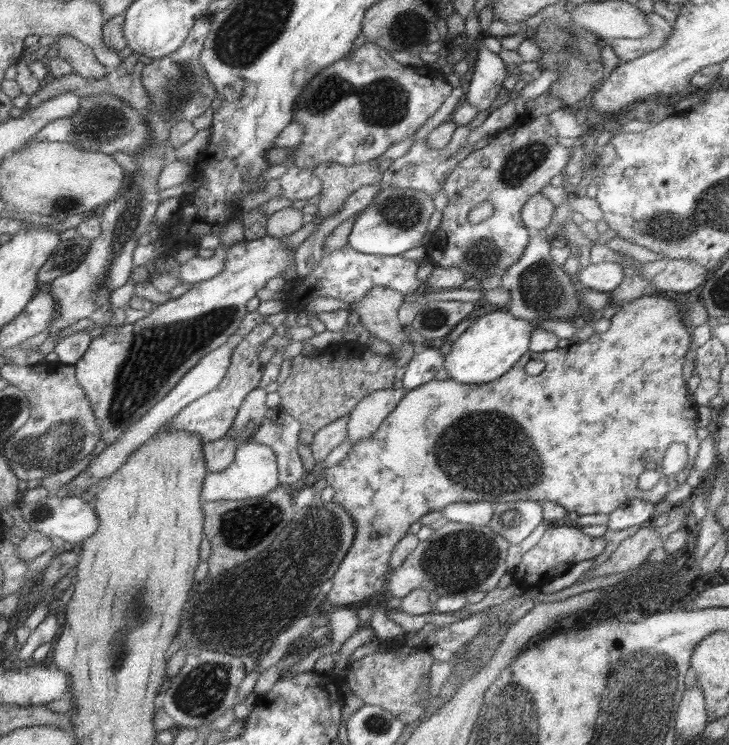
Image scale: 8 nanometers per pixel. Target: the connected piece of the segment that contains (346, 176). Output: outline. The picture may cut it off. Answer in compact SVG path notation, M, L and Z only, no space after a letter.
M369 160L368 162L365 162L363 164L353 164L351 166L342 166L341 164L335 164L335 163L322 163L322 164L319 164L318 166L315 166L313 168L312 172L314 173L314 176L316 178L319 178L319 181L322 183L321 190L320 190L321 197L319 197L319 201L317 202L317 204L314 204L315 206L317 206L317 210L315 210L315 214L312 215L311 217L307 218L307 219L312 219L313 216L319 216L319 220L323 220L325 218L328 218L329 216L333 216L333 214L335 214L335 212L337 212L337 210L339 210L339 208L341 208L341 206L343 206L343 202L345 202L345 198L347 198L347 196L349 196L349 194L351 194L351 192L353 192L353 190L357 190L359 187L363 187L363 186L370 186L370 185L373 185L373 184L377 185L381 181L381 178L382 178L382 174L381 174L381 172L379 172L379 166L377 165L377 162L375 162L375 160Z

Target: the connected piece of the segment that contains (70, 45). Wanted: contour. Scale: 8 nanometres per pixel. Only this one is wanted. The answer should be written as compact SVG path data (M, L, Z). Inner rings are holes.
M59 35L57 43L57 57L71 65L72 72L85 79L99 79L107 74L108 70L95 58L92 48L77 41L69 35Z

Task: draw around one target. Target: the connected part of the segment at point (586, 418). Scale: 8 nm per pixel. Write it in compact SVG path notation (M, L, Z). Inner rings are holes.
M658 294L641 296L635 300L623 303L623 305L616 308L609 322L611 324L608 327L609 330L606 330L603 334L593 333L593 336L587 338L583 344L569 343L569 348L555 347L553 350L541 352L531 352L528 350L525 354L521 355L521 358L505 374L491 382L485 384L460 384L449 378L444 380L435 380L433 378L430 382L407 391L373 434L363 438L363 440L359 440L359 442L352 443L351 448L342 460L323 471L322 476L325 478L326 484L334 489L332 500L337 504L341 504L355 520L353 542L351 542L345 558L341 560L337 570L333 573L333 577L330 579L333 585L327 593L327 600L329 600L332 606L345 607L345 605L355 604L359 600L365 602L365 599L369 599L369 596L374 596L381 592L385 587L387 575L390 572L389 556L391 556L391 551L397 542L401 540L401 537L406 535L408 528L417 526L419 518L423 514L427 514L427 512L434 510L441 512L443 507L452 502L463 502L465 500L465 496L463 496L465 490L469 490L471 494L481 494L481 496L473 496L473 500L485 500L485 502L505 502L505 500L507 502L517 502L517 500L540 502L549 500L549 502L556 502L566 511L582 515L609 514L620 504L623 504L625 500L629 500L629 498L641 498L645 502L657 504L658 501L662 501L663 496L669 490L673 490L676 486L685 482L687 474L691 472L691 468L694 466L700 442L695 432L698 427L698 406L693 404L691 396L687 394L687 388L685 388L685 382L683 382L683 376L681 376L681 366L685 362L685 352L692 347L691 334L687 331L689 326L686 324L685 319L681 318L675 300L669 298L669 296L658 296ZM536 358L545 362L545 370L541 374L537 374L537 376L527 376L523 368L525 368L525 364L529 360L535 360ZM676 442L683 443L687 447L688 456L685 466L677 474L664 476L661 473L659 480L652 489L641 490L637 488L637 477L639 474L643 470L661 470L661 461L663 461L663 455L665 455L667 447L671 443Z

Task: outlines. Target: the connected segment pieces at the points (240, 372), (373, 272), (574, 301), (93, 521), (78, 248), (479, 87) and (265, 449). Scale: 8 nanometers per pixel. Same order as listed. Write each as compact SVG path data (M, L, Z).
M271 324L255 325L231 351L227 372L218 386L181 408L161 429L177 429L197 433L201 437L201 444L225 437L245 396L258 388L261 375L264 373L264 364L259 361L257 354L259 354L261 344L273 334L274 328Z
M324 243L321 249L322 256L321 259L319 259L319 263L317 263L317 265L315 265L315 267L313 267L313 269L311 269L311 271L309 271L307 275L303 277L295 277L293 279L293 283L291 287L285 289L284 296L285 296L287 311L294 311L296 313L299 313L300 311L304 311L305 306L307 306L307 304L309 304L311 300L315 300L315 298L337 298L339 300L343 300L343 302L355 302L355 300L359 300L361 296L365 296L365 292L367 292L369 288L373 288L373 286L385 286L385 288L391 288L391 290L395 290L399 292L399 294L405 295L405 294L412 294L413 292L416 292L416 290L418 290L421 285L421 280L415 277L415 272L417 272L417 263L415 263L415 260L413 259L411 260L405 259L402 258L400 255L395 255L395 256L365 255L362 254L361 252L353 251L353 248L349 248L348 244L345 247L339 248L339 250L333 250L333 252L329 252L329 254L323 251L323 248L324 248Z
M529 230L529 241L521 257L514 266L507 267L501 273L501 288L509 291L509 306L507 312L515 318L532 323L545 319L569 320L584 315L584 307L579 298L575 277L563 272L557 266L549 251L550 237L541 236L537 230Z
M67 494L65 497L45 497L31 504L19 503L21 520L27 522L30 530L41 532L54 541L63 542L66 548L78 549L83 544L83 539L95 533L99 520L95 514L94 502L85 501L81 496Z
M76 235L71 240L60 240L57 247L37 271L36 280L47 286L58 276L71 272L85 258L90 241Z
M484 45L479 46L465 101L475 106L478 112L488 109L491 101L497 97L505 77L507 77L506 64L501 58Z
M253 440L241 443L234 452L234 459L229 466L221 471L209 472L205 475L201 485L200 500L243 500L266 495L280 485L275 452L266 444L259 444Z

